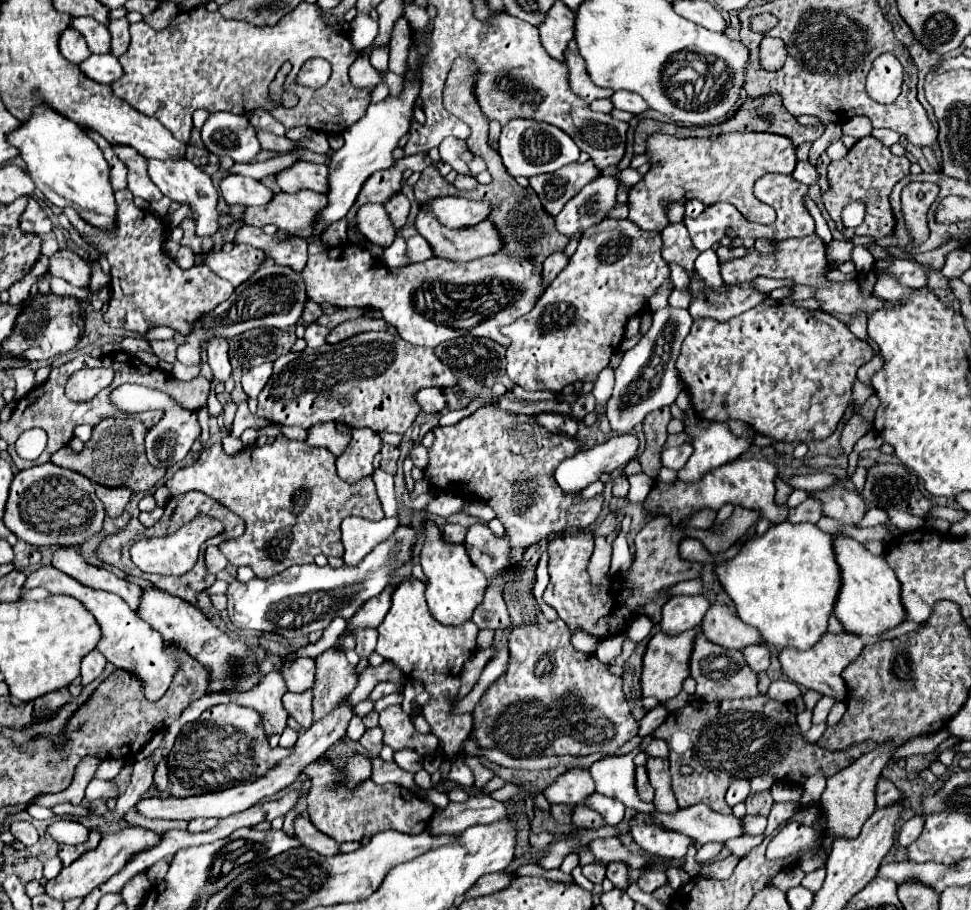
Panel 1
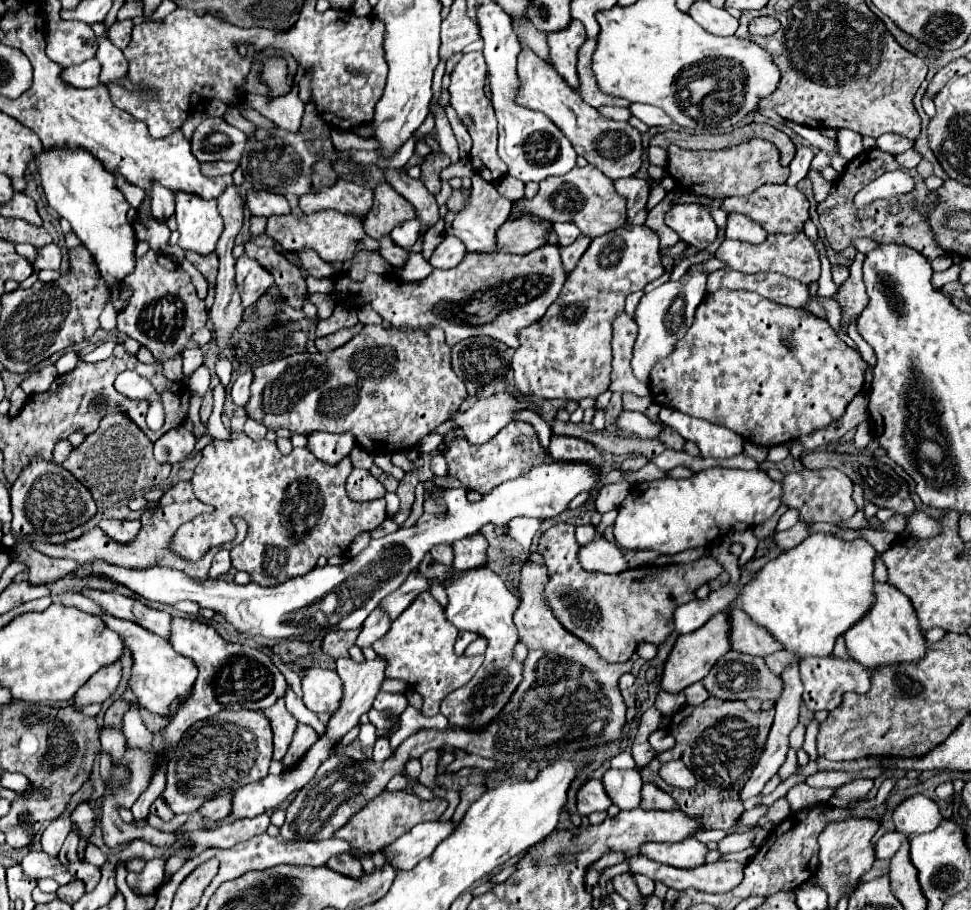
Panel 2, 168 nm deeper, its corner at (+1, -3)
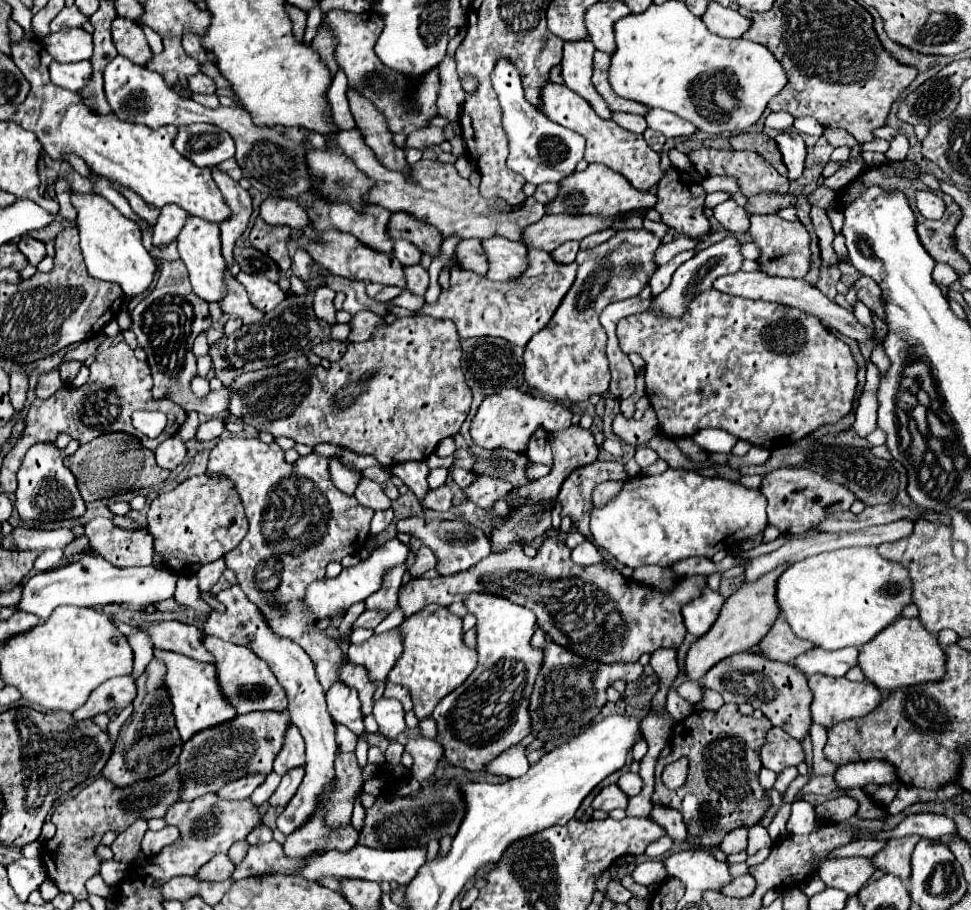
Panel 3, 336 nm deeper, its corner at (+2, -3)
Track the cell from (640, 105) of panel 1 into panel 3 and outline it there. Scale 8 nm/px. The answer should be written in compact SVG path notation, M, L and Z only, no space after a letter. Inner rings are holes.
M652 108L646 116L646 122L648 122L648 128L652 130L658 130L662 132L666 138L674 138L674 136L690 136L696 132L696 126L682 120L680 116L674 116L672 112L666 112L666 110L658 110L658 108Z

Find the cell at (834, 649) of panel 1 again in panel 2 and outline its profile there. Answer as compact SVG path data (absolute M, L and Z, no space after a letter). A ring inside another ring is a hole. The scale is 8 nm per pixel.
M807 656L799 664L799 672L801 672L801 682L805 686L803 702L807 704L807 708L811 712L819 712L819 710L831 712L831 710L835 710L843 702L845 692L867 694L871 690L871 672L855 660L845 662L845 660L835 658L835 656L827 656L827 658Z

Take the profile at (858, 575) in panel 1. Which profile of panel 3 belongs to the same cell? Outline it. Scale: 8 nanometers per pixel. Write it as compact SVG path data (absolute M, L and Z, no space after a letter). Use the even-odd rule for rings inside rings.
M900 616L890 628L884 628L870 640L870 644L860 646L858 652L858 666L862 668L864 676L876 684L880 690L894 690L908 684L918 682L932 682L944 676L944 650L938 646L934 634L930 634L918 618Z

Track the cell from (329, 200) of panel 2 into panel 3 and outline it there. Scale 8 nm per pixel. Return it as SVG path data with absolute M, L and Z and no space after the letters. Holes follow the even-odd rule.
M346 202L330 204L330 220L338 230L352 234L366 246L382 252L392 252L394 244L386 234L388 218L390 212L378 204L366 204L360 212Z

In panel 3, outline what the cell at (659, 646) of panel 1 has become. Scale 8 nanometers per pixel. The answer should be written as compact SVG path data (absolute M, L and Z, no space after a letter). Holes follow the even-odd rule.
M780 566L772 572L768 572L766 576L758 578L756 582L750 584L742 584L722 606L722 612L718 616L718 620L712 624L710 632L706 632L704 636L700 636L688 650L686 656L686 672L684 678L688 682L700 682L702 676L720 660L738 654L738 652L746 652L752 646L756 646L762 636L770 630L772 622L778 618L778 606L776 606L776 598L774 598L774 590L776 590L776 580L778 576L786 570L786 566Z

